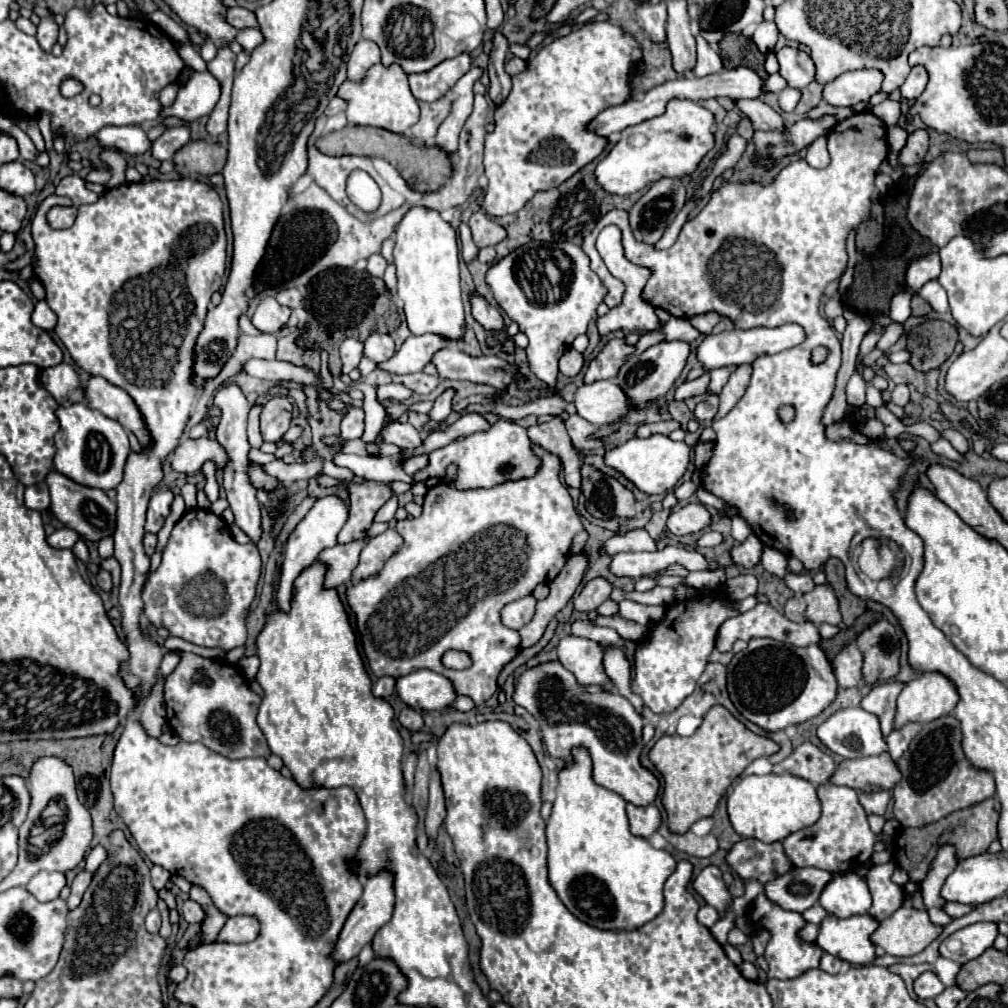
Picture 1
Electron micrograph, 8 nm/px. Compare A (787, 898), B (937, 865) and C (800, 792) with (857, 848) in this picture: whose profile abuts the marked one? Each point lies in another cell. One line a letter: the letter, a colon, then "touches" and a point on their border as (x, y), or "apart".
A: touches (815, 867)
B: apart
C: touches (814, 821)

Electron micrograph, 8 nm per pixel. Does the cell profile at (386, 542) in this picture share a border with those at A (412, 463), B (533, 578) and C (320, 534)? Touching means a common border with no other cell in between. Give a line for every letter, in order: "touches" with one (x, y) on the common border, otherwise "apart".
A: apart
B: touches (389, 558)
C: apart

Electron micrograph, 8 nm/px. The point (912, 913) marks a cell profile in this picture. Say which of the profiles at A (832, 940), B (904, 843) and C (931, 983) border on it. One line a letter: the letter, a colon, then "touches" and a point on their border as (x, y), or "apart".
A: touches (871, 936)
B: apart
C: apart

